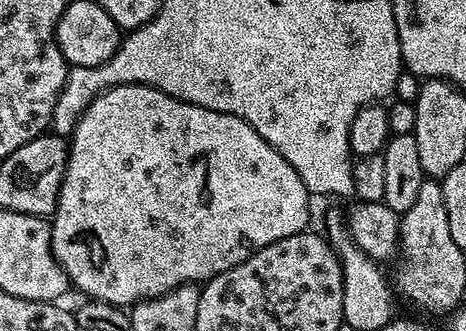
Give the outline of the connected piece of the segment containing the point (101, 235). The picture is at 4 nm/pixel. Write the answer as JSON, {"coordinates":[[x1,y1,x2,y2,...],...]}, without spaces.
{"coordinates":[[118,85,92,99,70,135,65,175,57,207,49,221,51,250,57,263,65,271,68,282,74,288,76,285,84,293,84,298,113,303,120,307,134,307,150,297,165,295,179,285,206,283,212,277,237,267,237,263,249,259,254,253,261,251,261,247,269,247,269,243,277,243,289,235,304,232,308,228,307,220,311,217,307,200,307,188,297,171,293,171,287,160,269,143,265,143,265,139,261,139,261,135,257,135,257,131,253,131,247,121,221,111,197,107,188,101,179,101,176,97,148,85]]}

